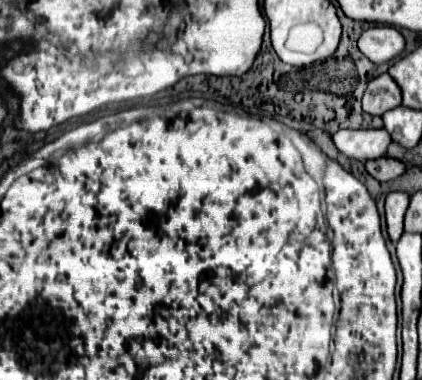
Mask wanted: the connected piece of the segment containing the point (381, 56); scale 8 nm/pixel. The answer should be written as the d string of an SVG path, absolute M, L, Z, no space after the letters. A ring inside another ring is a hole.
M372 26L362 32L358 48L374 64L382 64L396 58L404 50L404 36L392 26Z

